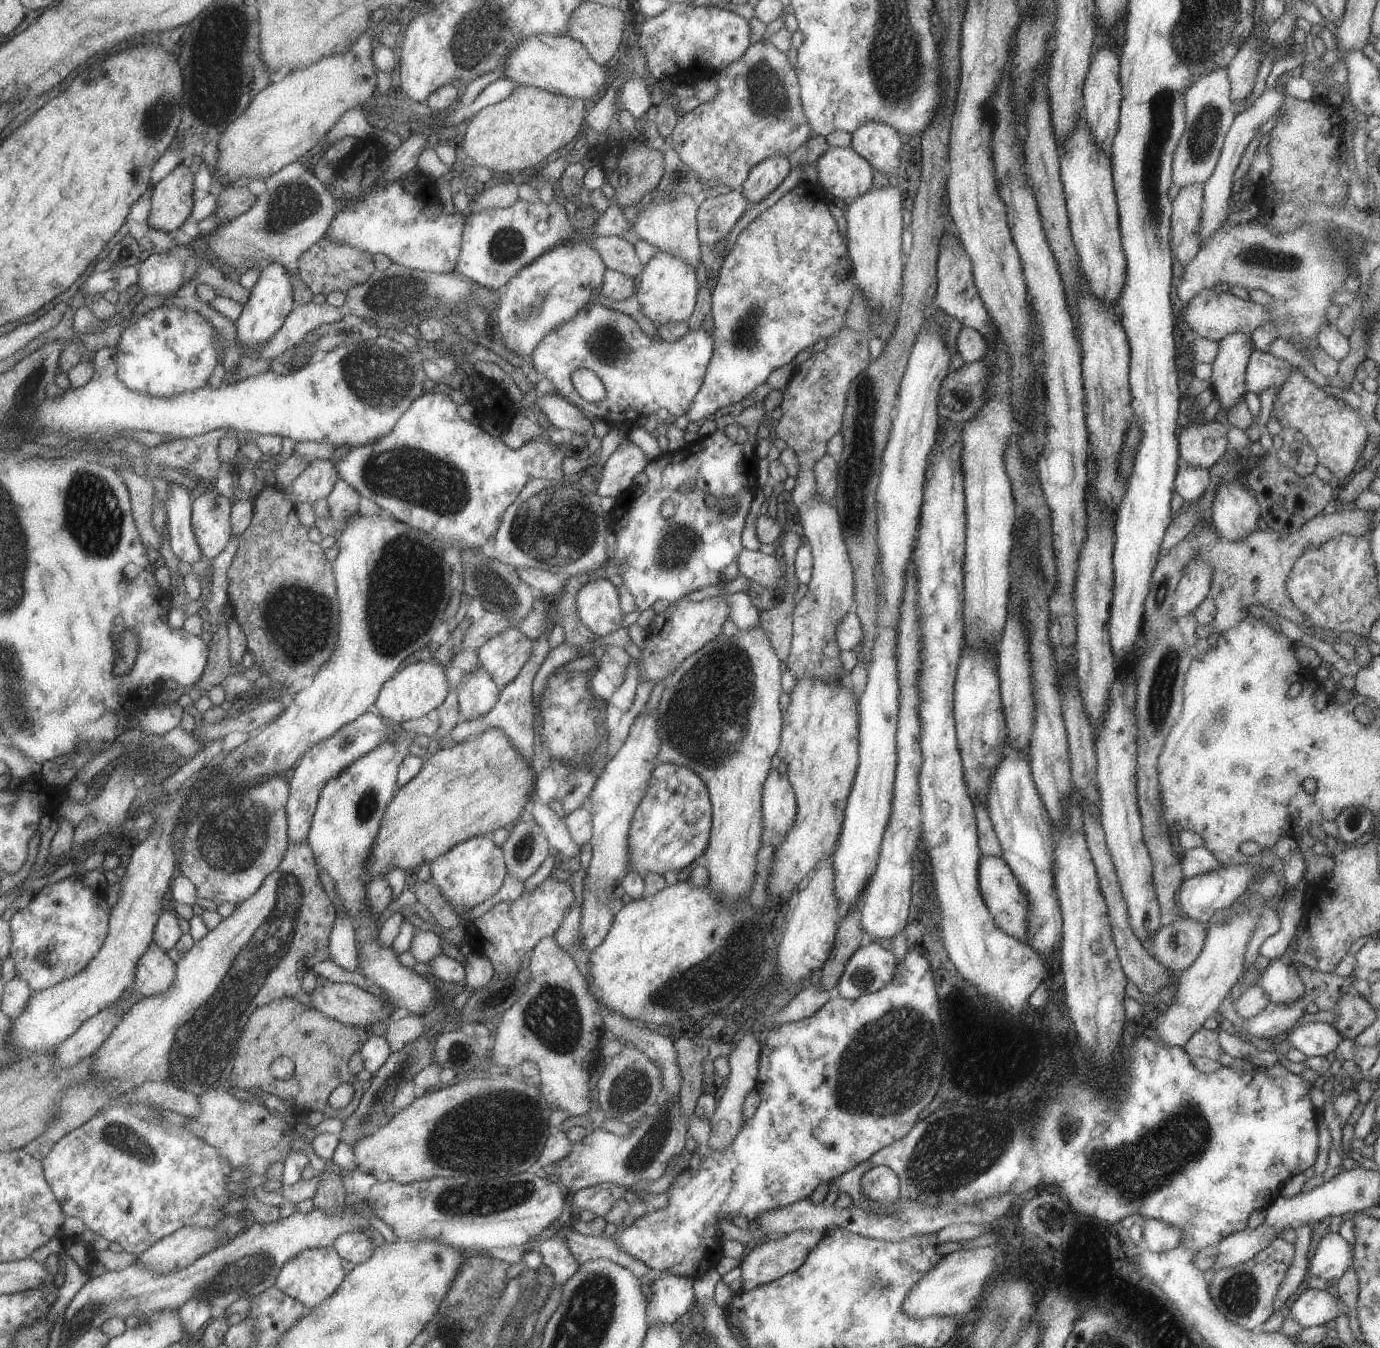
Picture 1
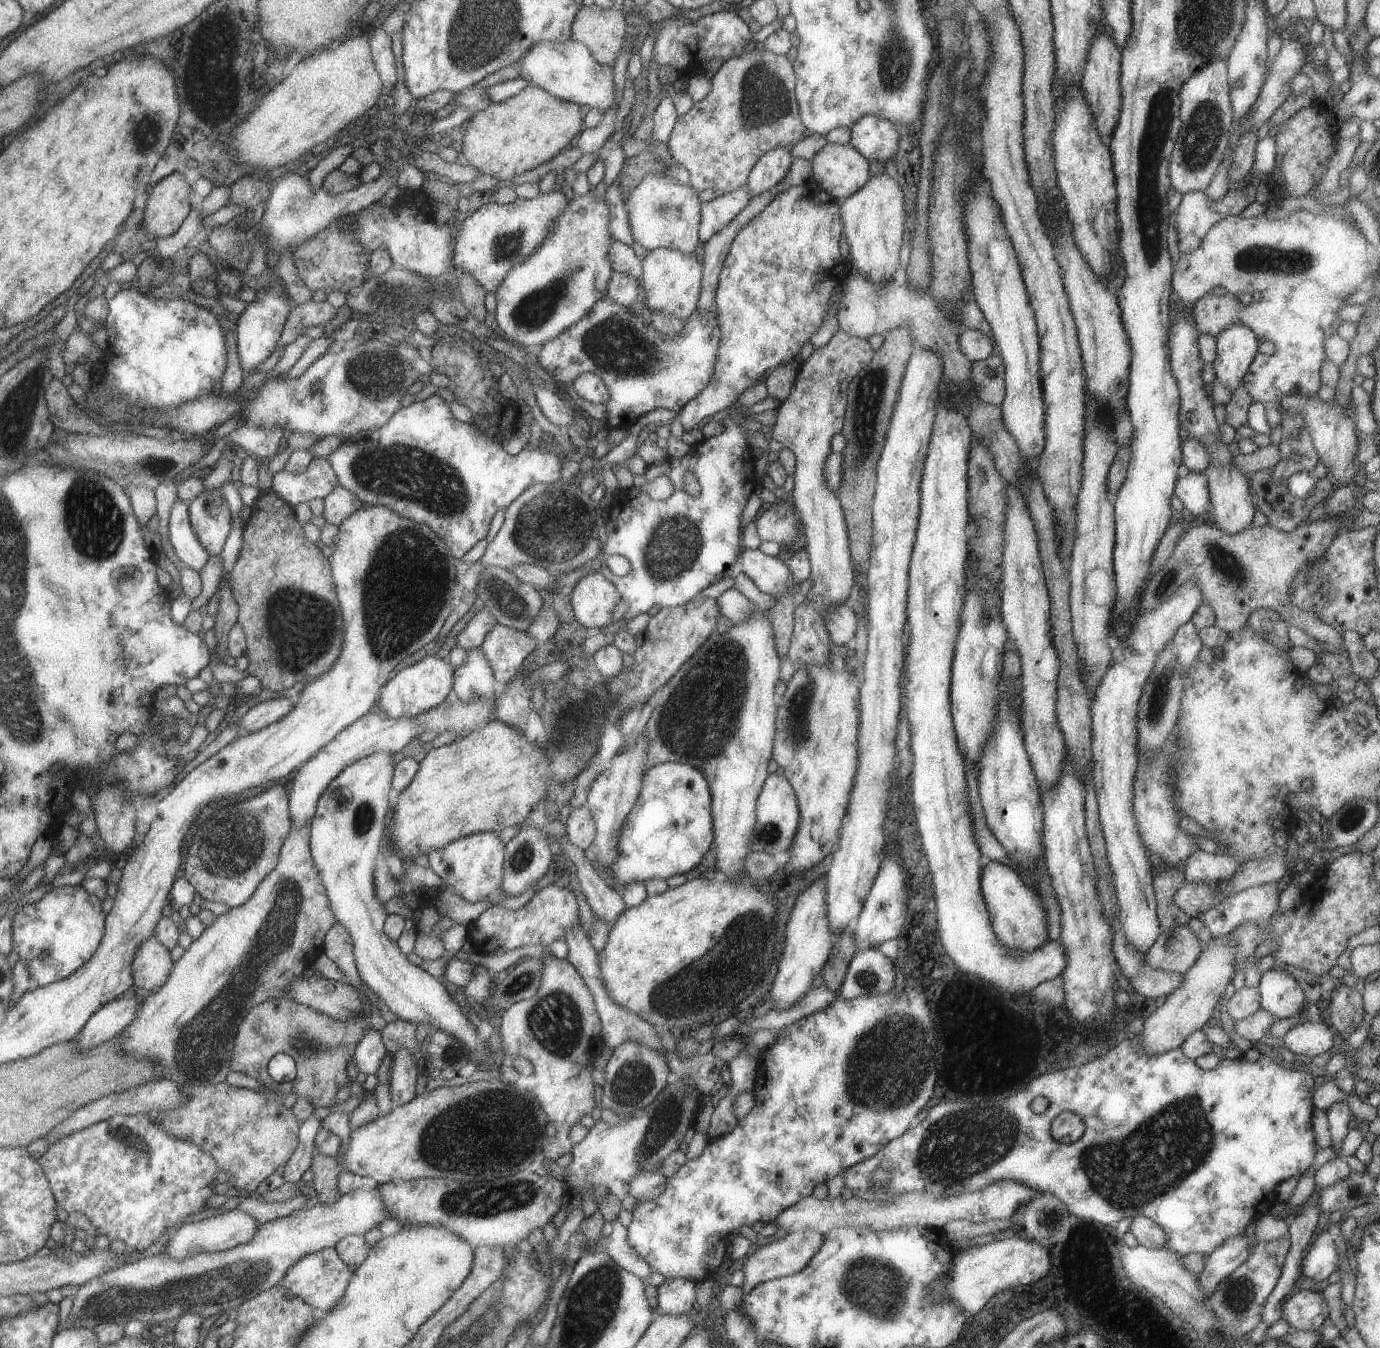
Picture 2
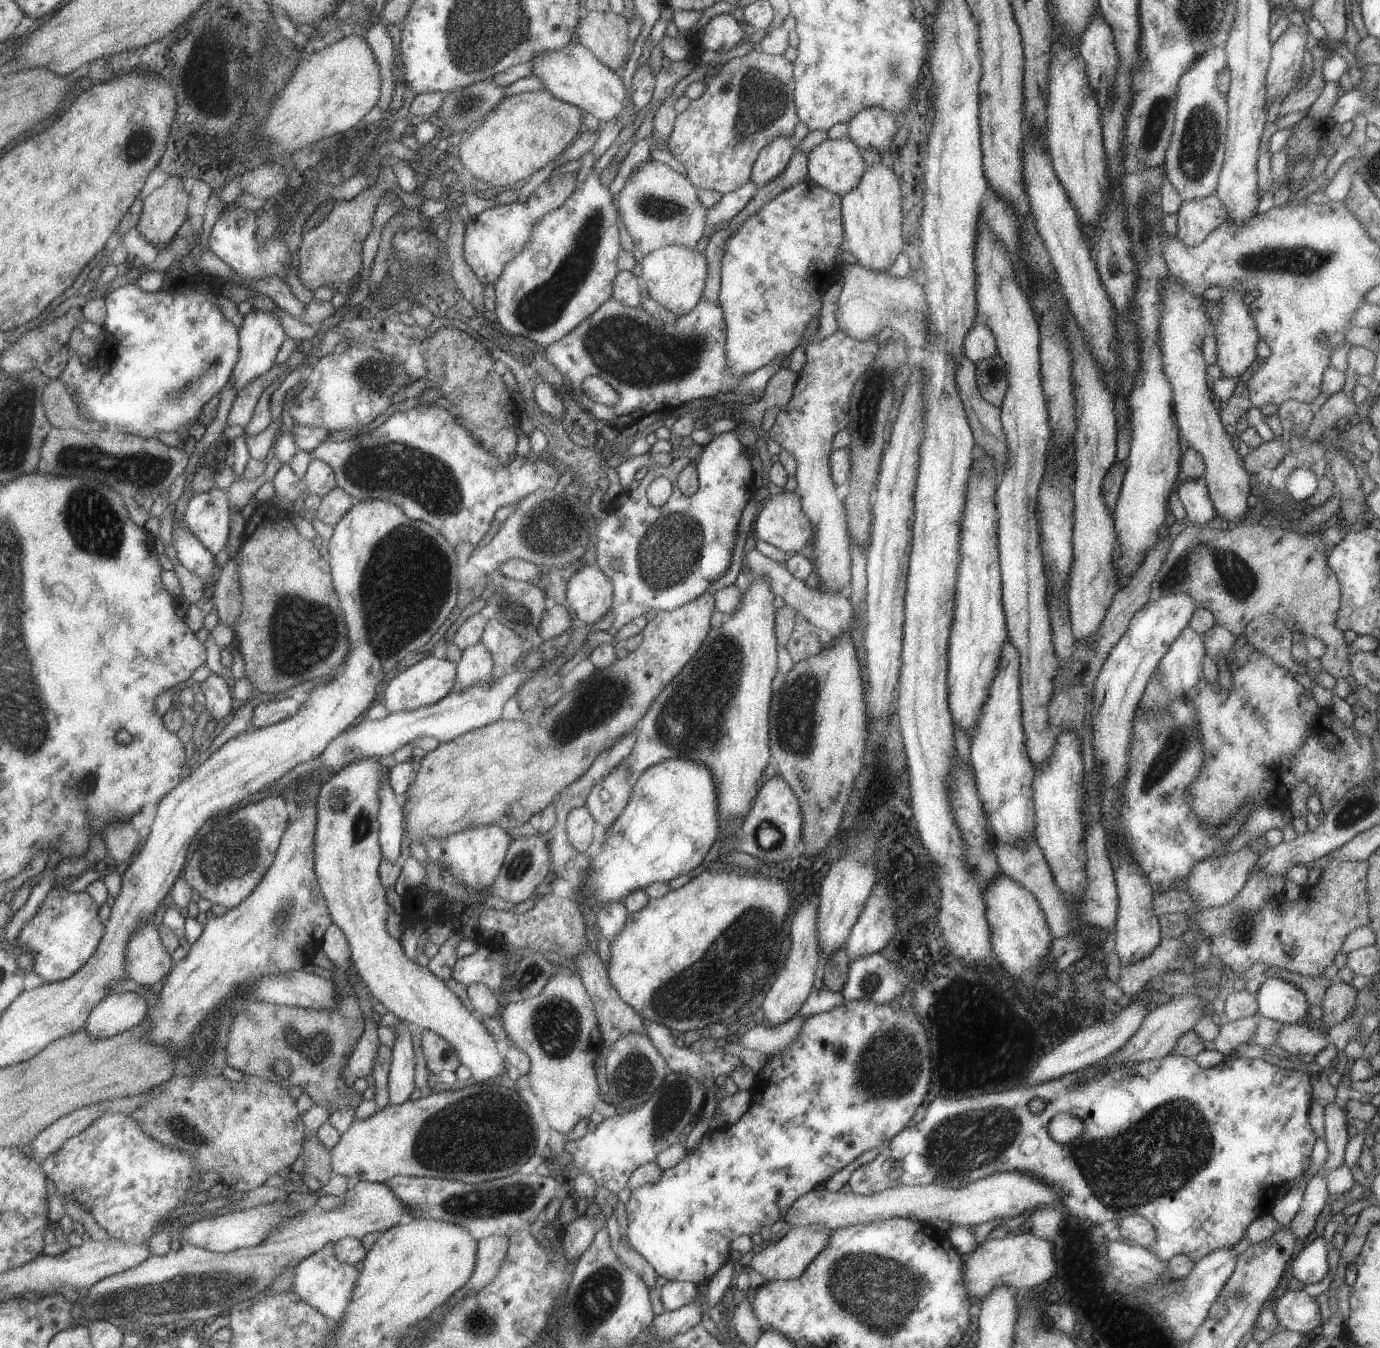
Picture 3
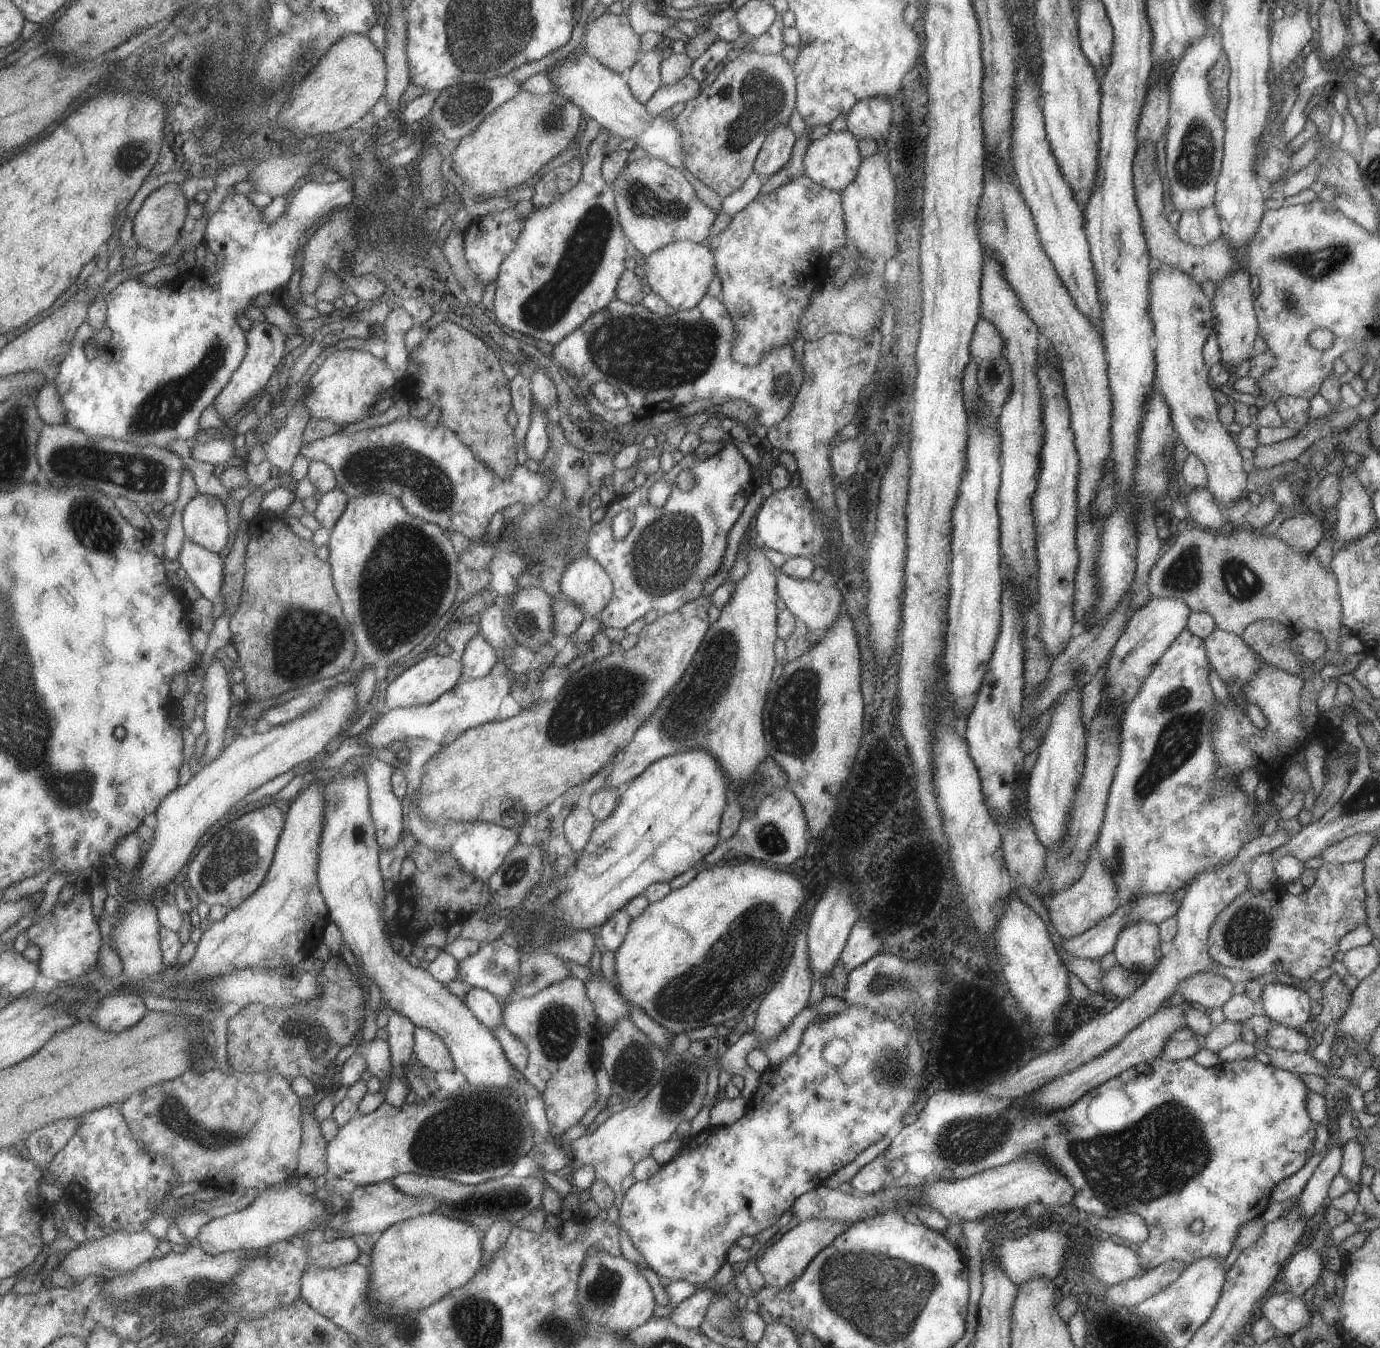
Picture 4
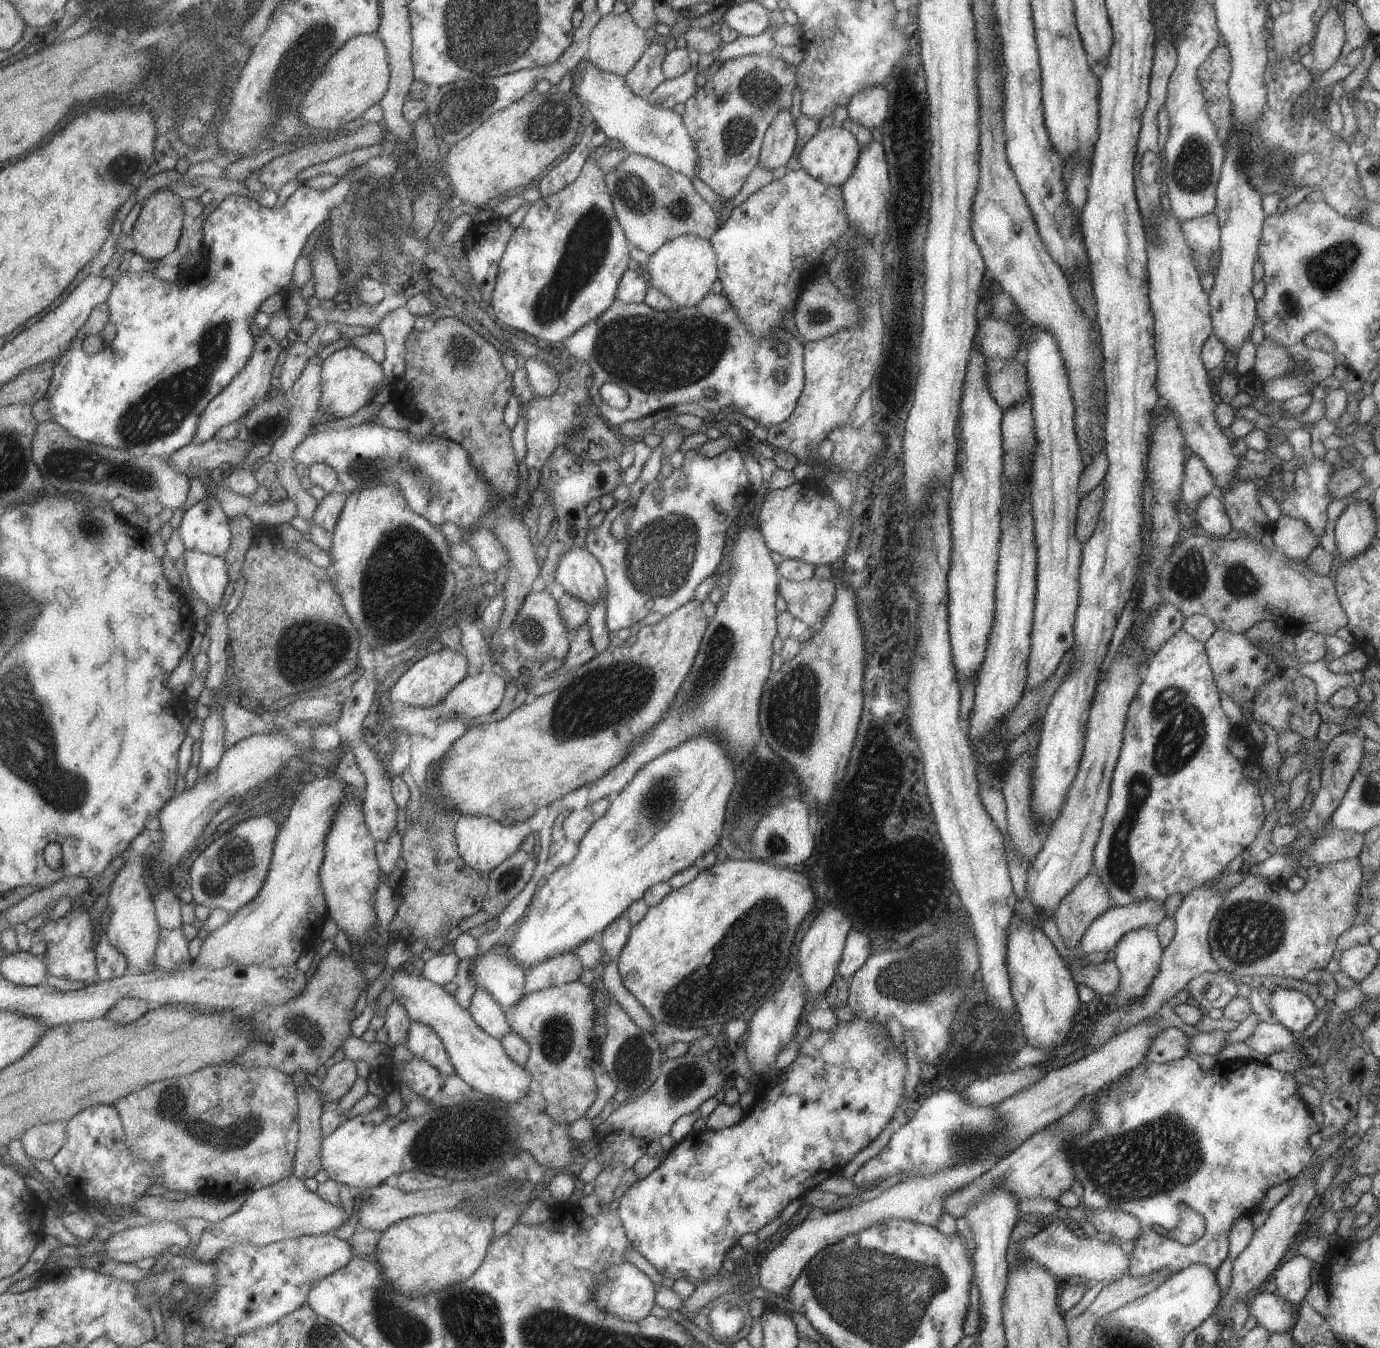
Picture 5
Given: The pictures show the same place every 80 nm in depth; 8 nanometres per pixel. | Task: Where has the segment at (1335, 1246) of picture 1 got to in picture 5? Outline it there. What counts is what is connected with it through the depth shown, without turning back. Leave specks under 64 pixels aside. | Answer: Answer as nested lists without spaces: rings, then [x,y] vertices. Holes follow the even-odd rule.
[[[1301,1255],[1289,1257],[1271,1274],[1271,1280],[1275,1283],[1275,1293],[1298,1306],[1311,1284],[1309,1279],[1311,1268],[1313,1268],[1311,1259]]]

